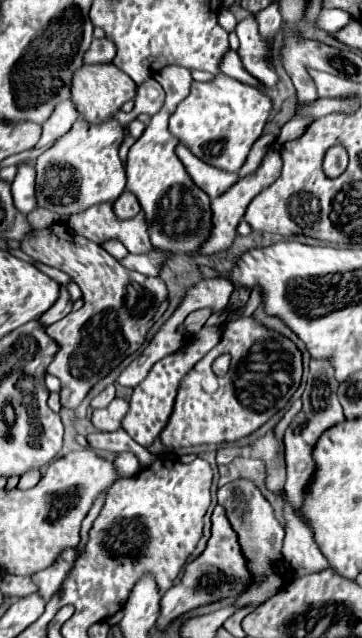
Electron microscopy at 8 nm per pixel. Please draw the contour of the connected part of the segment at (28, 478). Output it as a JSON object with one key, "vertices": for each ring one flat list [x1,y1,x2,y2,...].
{"vertices":[[32,469,32,471,25,473,20,478,17,487,22,490,30,489,34,487,36,484,38,484,40,478,41,478,41,474,39,469]]}

